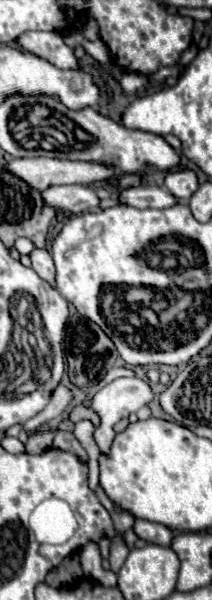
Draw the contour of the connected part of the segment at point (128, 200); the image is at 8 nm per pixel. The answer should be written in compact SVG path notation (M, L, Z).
M154 185L120 189L118 201L122 205L130 205L130 207L136 207L136 209L146 209L146 207L164 209L164 207L172 207L176 203L176 199L172 195L168 195L166 191L162 191L160 187L154 187Z

